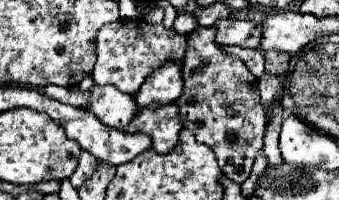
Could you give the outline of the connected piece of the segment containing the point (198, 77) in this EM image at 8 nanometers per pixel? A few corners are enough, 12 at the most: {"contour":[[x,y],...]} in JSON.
{"contour":[[214,26],[188,36],[184,128],[242,184],[266,114]]}

